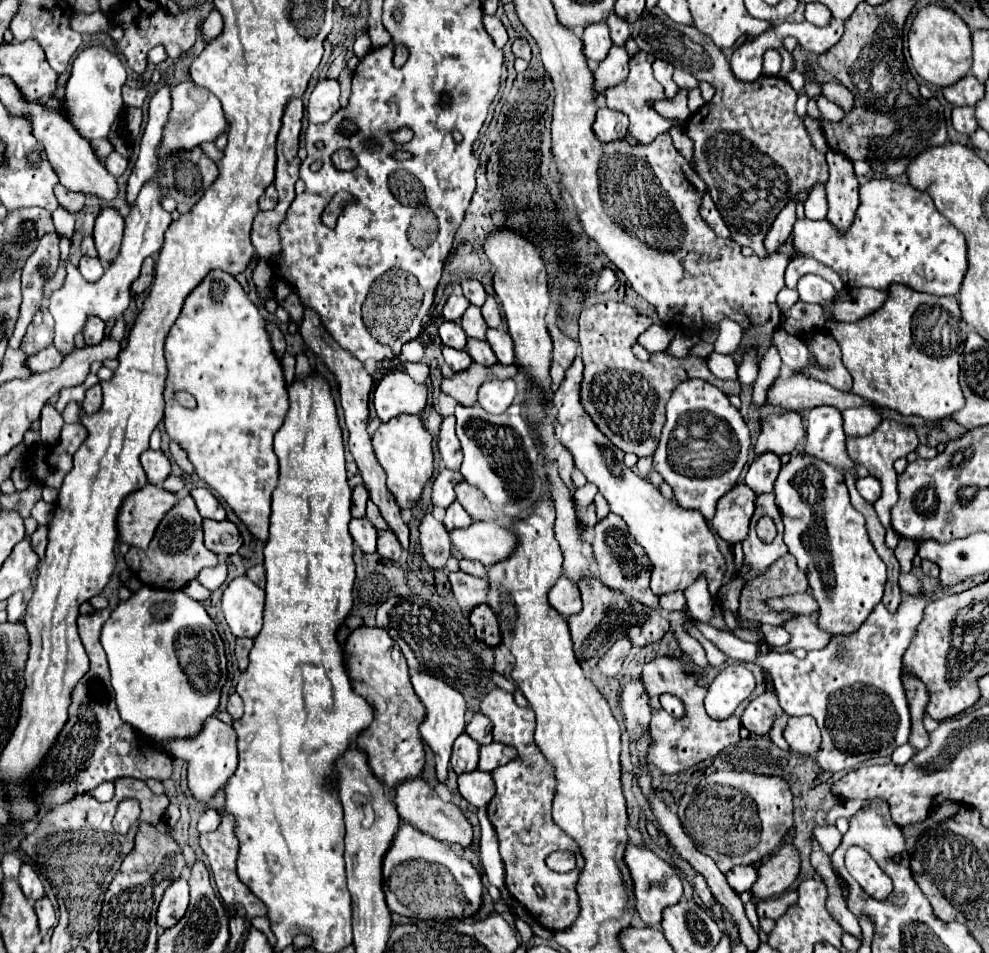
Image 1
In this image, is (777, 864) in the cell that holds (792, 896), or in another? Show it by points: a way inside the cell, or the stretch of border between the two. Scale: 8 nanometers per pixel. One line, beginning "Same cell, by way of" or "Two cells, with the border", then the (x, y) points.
Two cells, with the border (756, 904), (768, 898), (781, 897), (785, 892), (789, 891)

